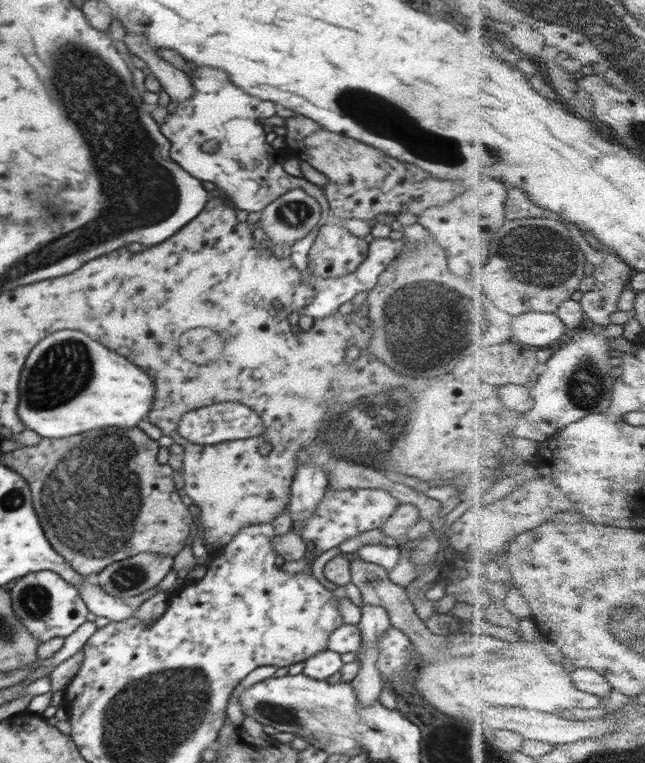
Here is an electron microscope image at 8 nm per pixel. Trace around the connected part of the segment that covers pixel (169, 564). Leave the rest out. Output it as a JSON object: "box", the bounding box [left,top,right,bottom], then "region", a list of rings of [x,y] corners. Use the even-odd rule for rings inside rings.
{"box":[94,552,174,597],"region":[[[142,552],[109,564],[94,578],[110,596],[130,597],[157,586],[173,568],[174,559],[171,554]]]}

